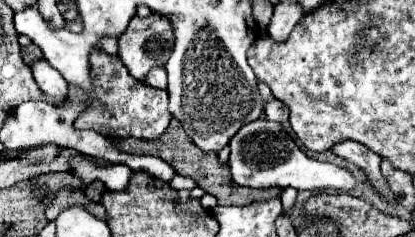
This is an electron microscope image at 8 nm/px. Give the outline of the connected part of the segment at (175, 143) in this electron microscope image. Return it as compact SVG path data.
M171 121L167 131L153 139L153 141L145 141L145 139L121 139L115 141L115 145L131 155L155 155L161 157L163 161L167 161L177 175L185 175L197 181L197 185L201 189L205 189L209 195L215 195L219 199L219 205L249 205L253 201L269 201L269 199L277 199L281 195L281 189L249 189L249 187L239 187L235 183L231 183L229 177L229 167L227 165L219 165L217 153L203 153L201 149L197 149L197 145L187 137L187 133L183 131L183 127L179 125L179 121Z

